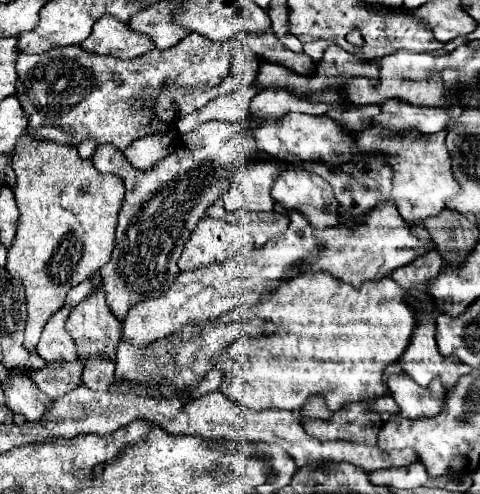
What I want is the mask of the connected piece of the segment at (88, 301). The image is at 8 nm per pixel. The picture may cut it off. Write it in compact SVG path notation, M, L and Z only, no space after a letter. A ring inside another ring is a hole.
M102 286L96 288L92 294L88 294L78 306L74 306L66 320L66 330L72 336L72 340L76 342L76 348L78 348L78 354L82 360L86 356L94 356L94 354L114 358L116 346L120 342L120 328L122 328L122 322L118 322L116 316L112 316L112 310L106 304Z

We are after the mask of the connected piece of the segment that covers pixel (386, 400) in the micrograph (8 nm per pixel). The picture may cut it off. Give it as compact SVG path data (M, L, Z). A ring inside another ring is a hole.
M392 396L374 398L372 404L374 404L374 410L376 410L376 412L390 412L390 414L398 414L398 412L400 412L400 408L398 408L398 404L394 402Z

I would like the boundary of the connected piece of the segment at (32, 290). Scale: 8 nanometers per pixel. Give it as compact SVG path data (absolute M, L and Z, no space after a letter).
M28 134L20 136L20 140L16 142L16 150L12 154L12 168L16 172L16 186L14 186L14 196L16 196L16 204L20 210L20 220L18 220L18 232L16 232L16 240L12 244L12 248L8 250L8 262L6 262L6 270L10 276L14 276L14 280L20 280L24 290L26 290L26 308L28 308L28 316L26 316L26 340L24 340L24 348L34 348L40 340L40 334L48 322L48 318L52 314L56 314L66 298L66 292L74 286L78 286L82 280L86 280L88 276L92 276L100 266L104 266L110 260L110 254L114 250L114 232L116 232L116 218L120 212L120 204L124 200L124 182L114 176L114 174L102 174L94 168L92 160L82 160L78 156L78 152L72 146L66 144L52 144L52 142L44 142L44 140L28 140Z

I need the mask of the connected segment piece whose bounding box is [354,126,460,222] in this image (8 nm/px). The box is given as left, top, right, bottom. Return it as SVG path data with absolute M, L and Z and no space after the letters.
M370 126L362 132L354 132L354 140L356 140L360 158L364 154L380 152L384 156L384 160L388 162L388 166L392 168L392 192L390 192L388 200L392 204L396 204L398 212L404 216L406 222L420 222L428 216L440 214L446 206L444 200L452 198L454 194L460 192L460 186L452 176L450 154L444 144L446 130L436 132L436 134L418 134L416 138L402 136L400 132L384 136L382 132L388 132L388 130L380 128L380 126Z

